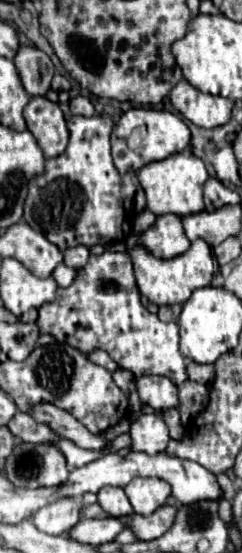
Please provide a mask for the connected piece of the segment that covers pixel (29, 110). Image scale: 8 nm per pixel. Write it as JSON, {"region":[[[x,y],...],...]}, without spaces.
{"region":[[[32,97],[24,107],[24,119],[46,157],[58,157],[66,151],[68,129],[60,107],[46,97]]]}

